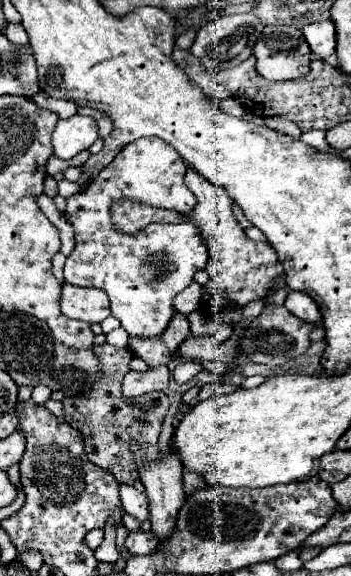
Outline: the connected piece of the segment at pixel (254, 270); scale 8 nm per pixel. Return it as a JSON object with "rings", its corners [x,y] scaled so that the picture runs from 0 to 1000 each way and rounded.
{"rings":[[[533,292],[527,319],[561,340],[550,382],[573,396],[573,410],[595,427],[590,472],[601,483],[578,497],[578,503],[641,521],[624,524],[624,542],[647,535],[698,535],[709,524],[749,517],[761,503],[783,497],[783,486],[806,476],[806,462],[795,462],[795,451],[783,448],[783,434],[772,434],[761,420],[726,420],[704,413],[704,406],[664,375],[664,347],[647,340],[635,326],[590,316],[544,292]]]}

